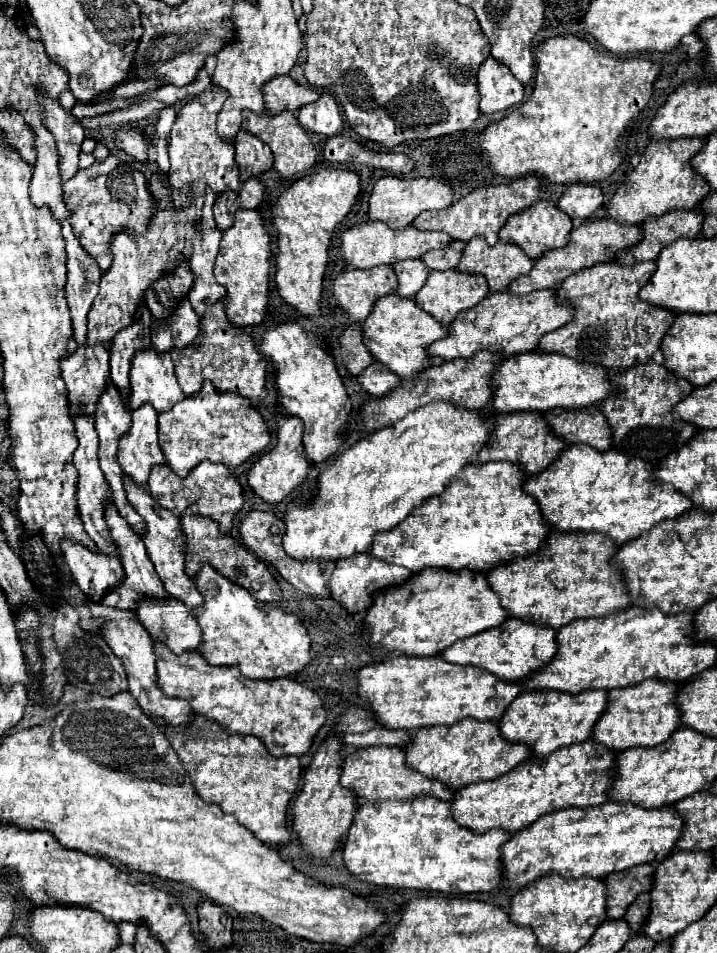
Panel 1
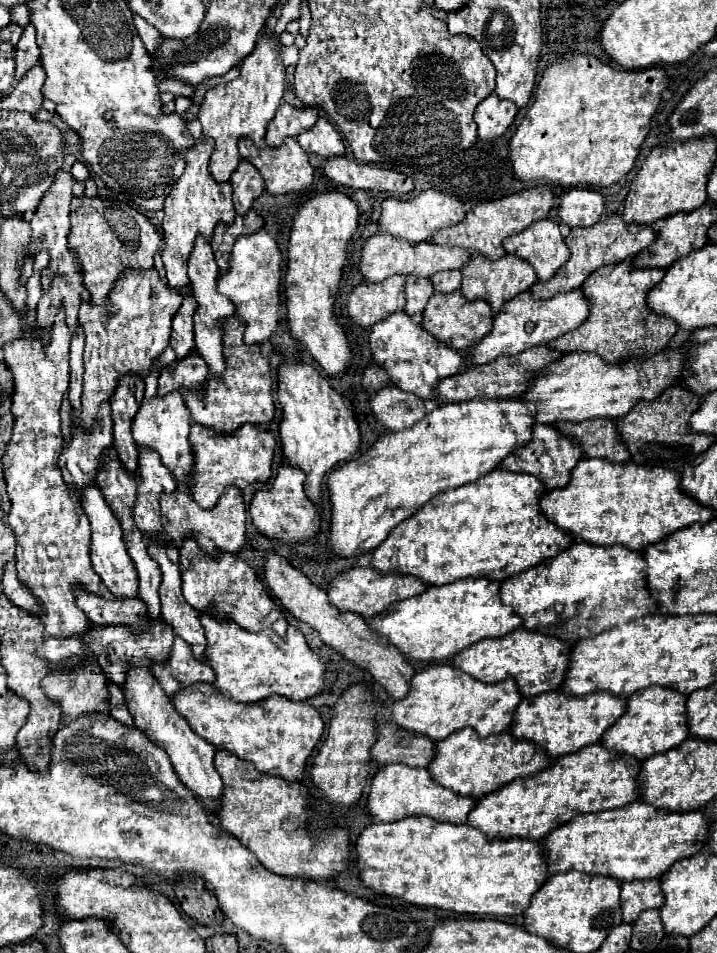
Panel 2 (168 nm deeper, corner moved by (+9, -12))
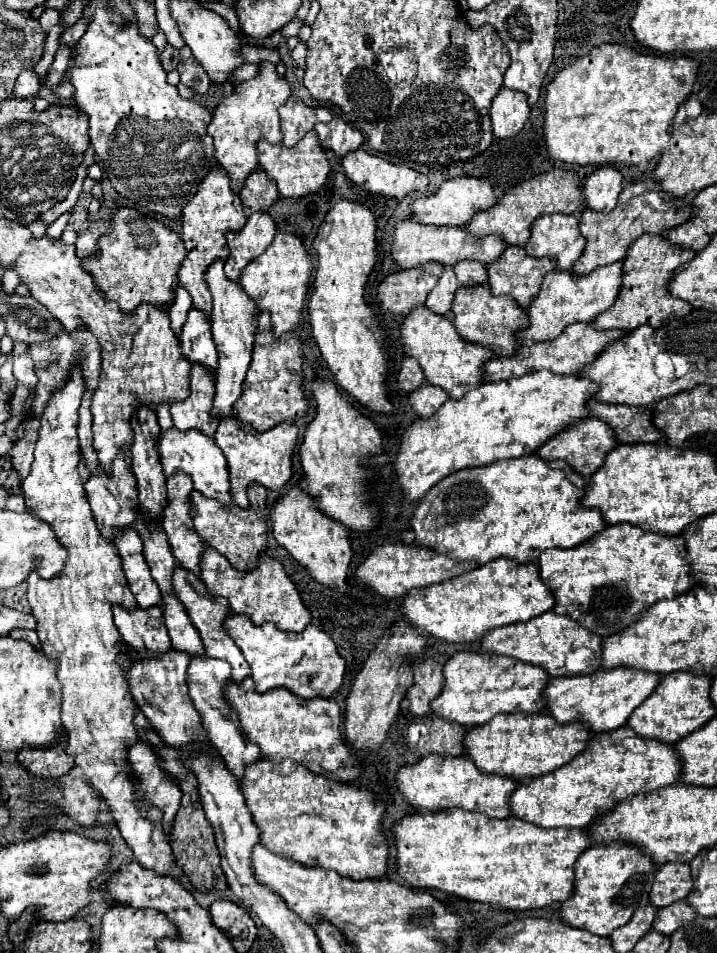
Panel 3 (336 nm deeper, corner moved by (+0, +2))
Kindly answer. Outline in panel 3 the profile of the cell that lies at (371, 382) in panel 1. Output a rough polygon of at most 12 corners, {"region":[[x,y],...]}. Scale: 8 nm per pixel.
{"region":[[434,384],[410,392],[418,416],[430,418],[450,396]]}

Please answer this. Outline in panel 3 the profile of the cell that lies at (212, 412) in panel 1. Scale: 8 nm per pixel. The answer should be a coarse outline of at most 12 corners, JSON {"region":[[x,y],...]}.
{"region":[[224,418],[216,444],[230,470],[230,492],[280,490],[292,478],[298,428],[282,422],[256,432]]}

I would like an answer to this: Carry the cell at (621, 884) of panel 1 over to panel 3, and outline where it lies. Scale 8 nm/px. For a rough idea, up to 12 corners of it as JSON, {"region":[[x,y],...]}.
{"region":[[662,864],[650,902],[658,908],[686,900],[688,864]]}

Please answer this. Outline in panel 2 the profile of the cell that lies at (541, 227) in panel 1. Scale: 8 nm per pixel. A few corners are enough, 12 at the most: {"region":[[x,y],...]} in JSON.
{"region":[[547,218],[507,238],[507,254],[549,280],[569,260],[559,224]]}

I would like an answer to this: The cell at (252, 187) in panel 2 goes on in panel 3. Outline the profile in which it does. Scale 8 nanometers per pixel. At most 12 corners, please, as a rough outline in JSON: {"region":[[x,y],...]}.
{"region":[[262,170],[240,192],[246,216],[266,212],[280,196]]}

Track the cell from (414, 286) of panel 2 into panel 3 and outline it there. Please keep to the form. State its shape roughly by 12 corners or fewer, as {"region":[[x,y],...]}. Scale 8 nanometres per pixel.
{"region":[[446,266],[426,306],[448,314],[460,282],[452,266]]}

